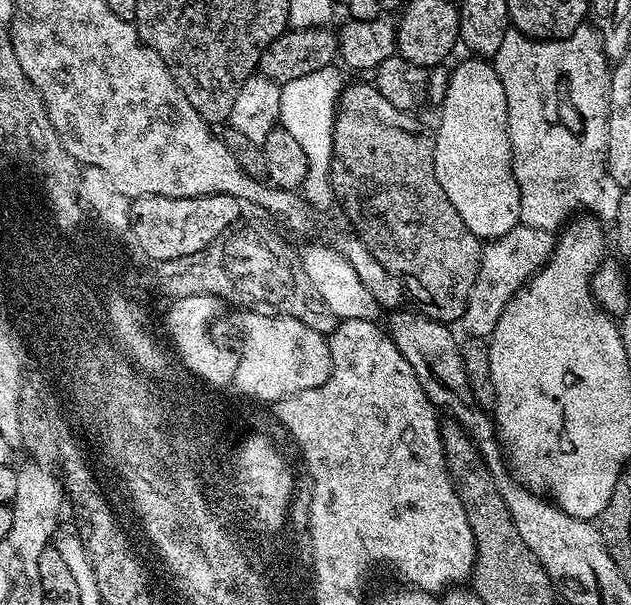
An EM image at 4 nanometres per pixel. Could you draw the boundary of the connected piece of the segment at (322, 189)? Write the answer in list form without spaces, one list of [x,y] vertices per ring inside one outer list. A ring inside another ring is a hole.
[[[331,65],[308,73],[308,77],[296,77],[296,81],[281,84],[280,126],[288,129],[292,137],[304,149],[308,157],[308,173],[300,191],[311,208],[335,206],[334,190],[330,184],[330,162],[332,161],[332,129],[334,128],[334,110],[338,107],[338,97],[342,94],[344,78]]]

